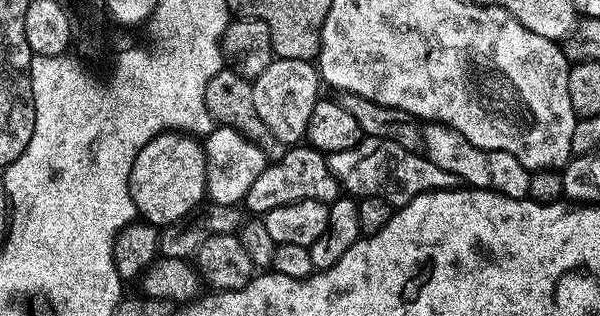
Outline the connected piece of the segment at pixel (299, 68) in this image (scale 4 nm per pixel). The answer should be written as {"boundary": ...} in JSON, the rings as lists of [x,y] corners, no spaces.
{"boundary":[[[274,57],[273,63],[267,67],[257,78],[252,79],[253,95],[255,96],[255,108],[259,111],[259,120],[271,128],[273,135],[286,144],[297,144],[309,133],[309,121],[311,112],[319,100],[317,94],[323,90],[320,74],[317,73],[316,65],[312,61],[287,60],[286,58]]]}

